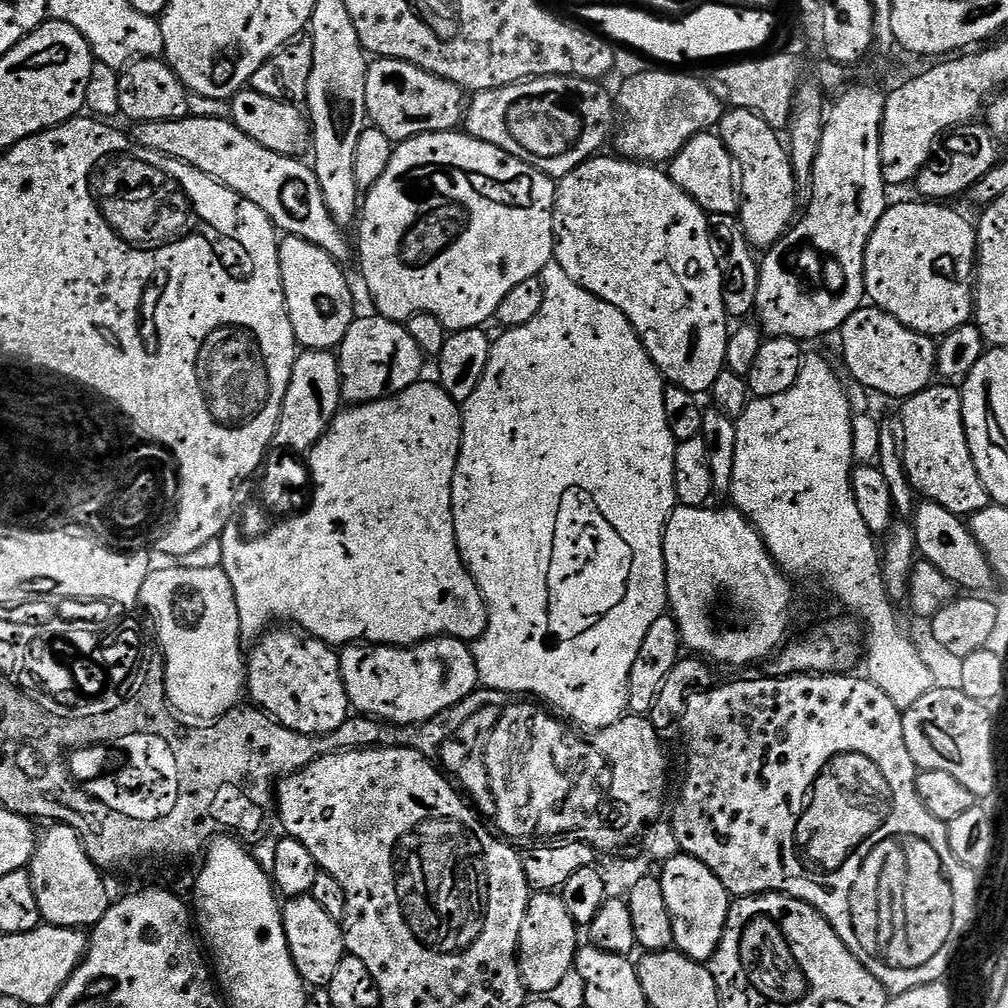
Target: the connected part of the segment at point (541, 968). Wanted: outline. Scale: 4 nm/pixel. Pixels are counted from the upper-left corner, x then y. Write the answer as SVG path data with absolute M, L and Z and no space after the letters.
M536 892L529 899L526 918L522 918L518 963L524 987L533 997L547 997L568 975L573 975L578 951L576 932L578 925L556 892Z

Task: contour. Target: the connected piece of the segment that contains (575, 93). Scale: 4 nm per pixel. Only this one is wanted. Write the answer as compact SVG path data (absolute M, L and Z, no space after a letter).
M537 76L535 80L478 92L471 97L472 105L464 116L462 128L467 135L490 142L490 146L498 146L498 150L506 150L506 154L534 166L534 170L563 178L597 155L607 140L609 143L613 139L618 124L618 104L613 93L611 96L604 86L577 76Z

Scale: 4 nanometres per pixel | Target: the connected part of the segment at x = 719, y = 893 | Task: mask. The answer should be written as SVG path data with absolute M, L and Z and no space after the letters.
M683 854L675 856L663 861L661 868L664 869L658 872L658 879L662 886L662 894L666 894L666 910L670 910L670 918L674 926L675 947L692 960L701 962L711 960L712 955L718 950L726 926L726 918L730 907L730 893L726 890L726 886L722 886L722 882L718 882L716 875L693 856Z

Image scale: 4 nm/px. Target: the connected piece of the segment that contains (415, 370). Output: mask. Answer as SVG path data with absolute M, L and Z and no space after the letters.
M379 314L372 316L357 315L353 319L350 330L346 330L346 338L340 343L338 359L340 361L340 394L349 405L359 406L373 404L376 400L386 400L406 390L412 384L421 383L426 357L424 352L410 338L407 327L395 320L387 320Z

